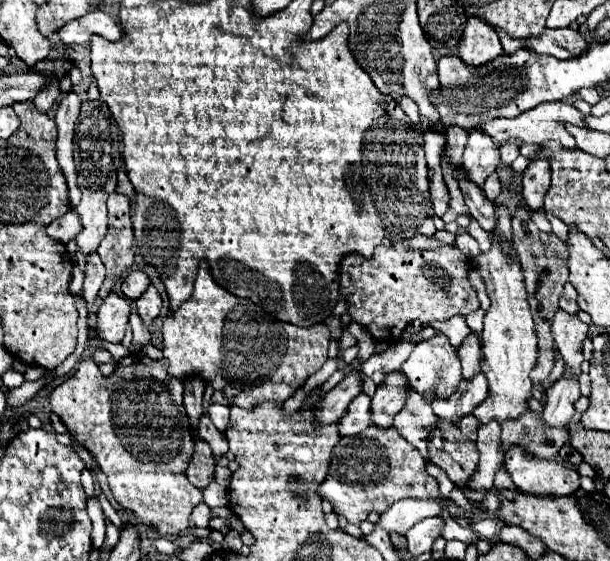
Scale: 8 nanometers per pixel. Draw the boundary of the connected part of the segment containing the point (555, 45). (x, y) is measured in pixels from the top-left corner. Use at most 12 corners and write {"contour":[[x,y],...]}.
{"contour":[[570,27],[546,29],[538,39],[510,39],[504,53],[530,47],[556,59],[580,55],[586,39]]}

